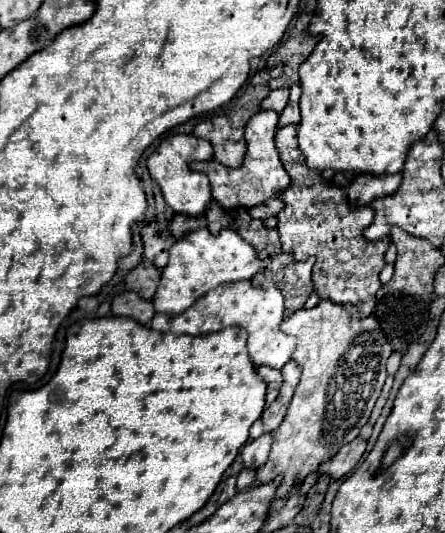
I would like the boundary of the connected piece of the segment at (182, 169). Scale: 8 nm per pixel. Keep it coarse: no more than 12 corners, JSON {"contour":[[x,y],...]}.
{"contour":[[168,136],[148,158],[176,214],[204,216],[208,178],[188,164],[198,138]]}

